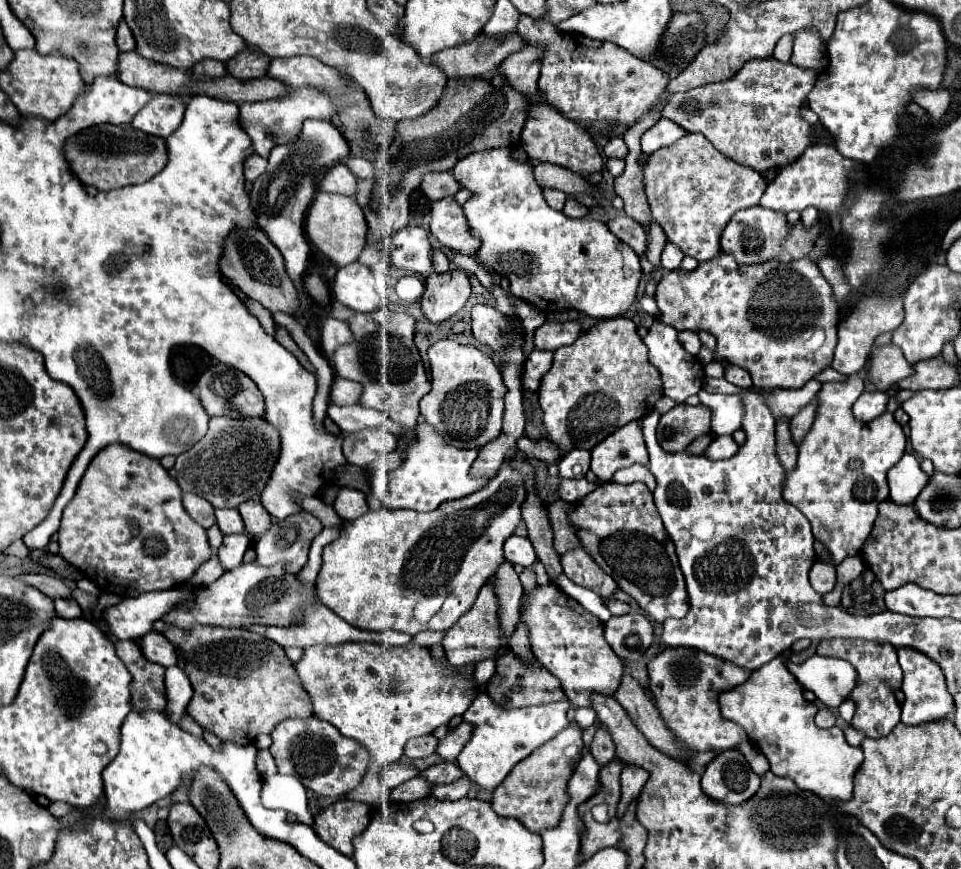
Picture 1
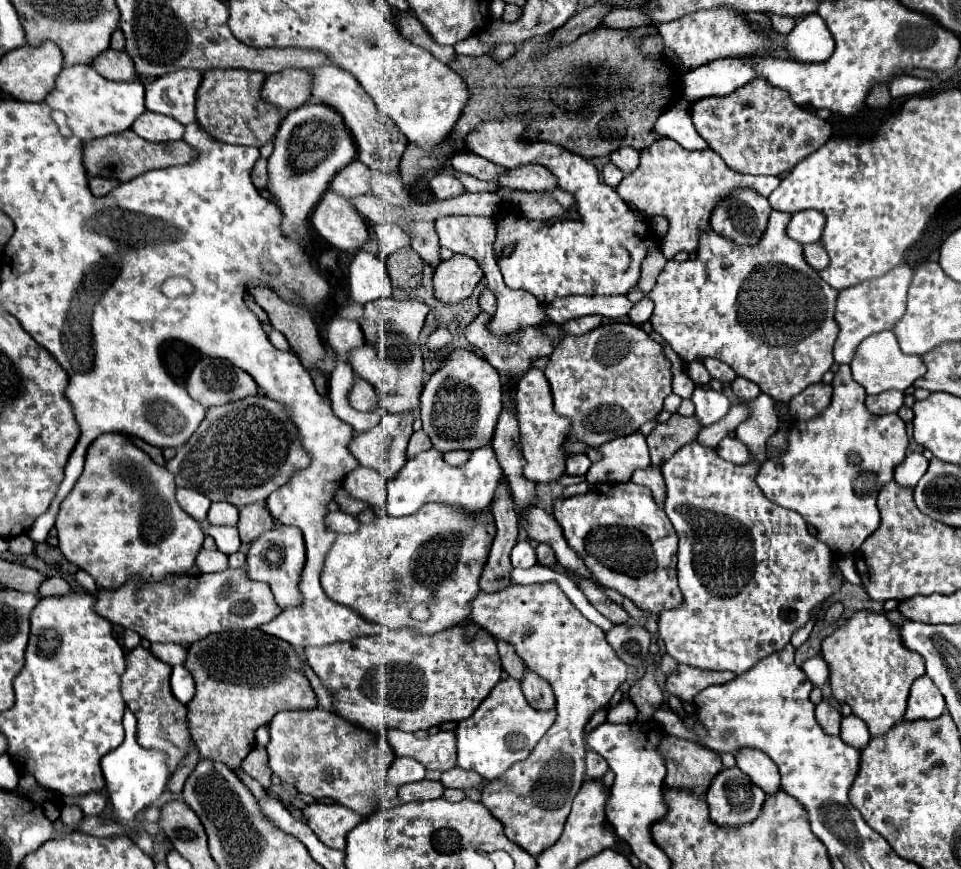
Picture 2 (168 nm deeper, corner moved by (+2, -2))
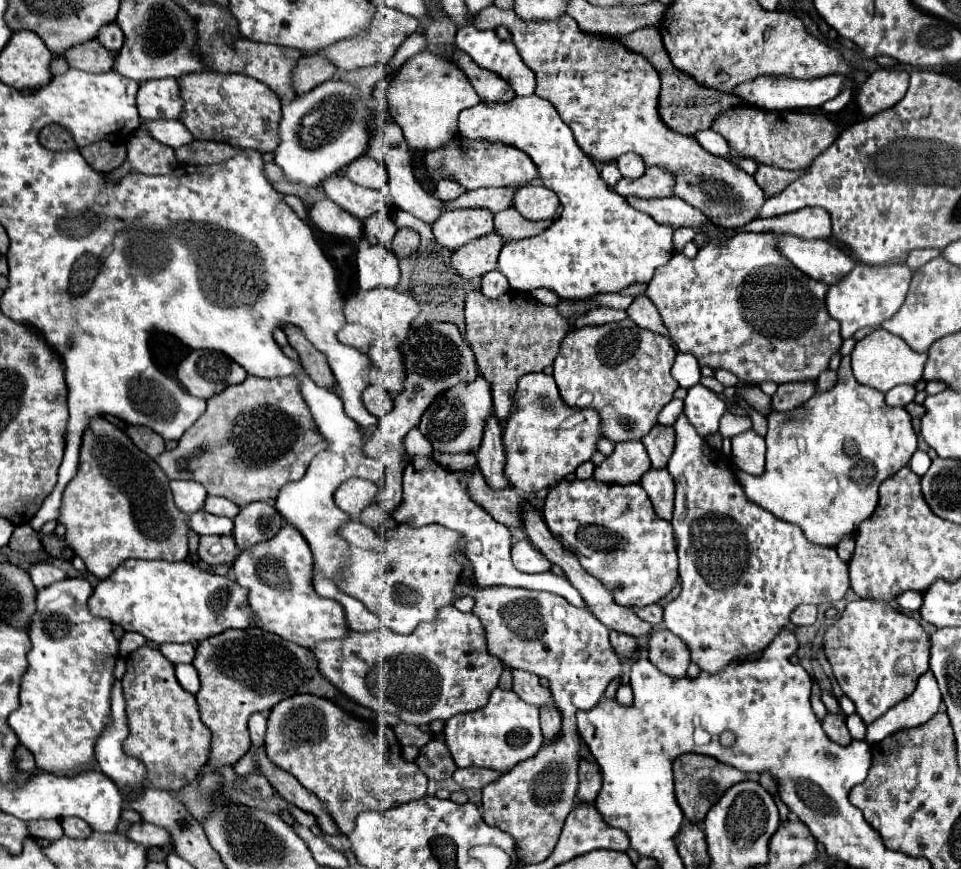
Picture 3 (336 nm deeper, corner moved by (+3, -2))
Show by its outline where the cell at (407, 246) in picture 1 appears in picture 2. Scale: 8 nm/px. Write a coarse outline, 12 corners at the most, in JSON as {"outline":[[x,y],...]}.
{"outline":[[376,225],[378,247],[386,257],[410,247],[398,225]]}

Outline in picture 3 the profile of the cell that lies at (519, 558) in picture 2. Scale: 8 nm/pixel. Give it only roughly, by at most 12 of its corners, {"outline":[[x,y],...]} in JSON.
{"outline":[[527,539],[515,543],[513,565],[521,573],[545,573],[551,561]]}

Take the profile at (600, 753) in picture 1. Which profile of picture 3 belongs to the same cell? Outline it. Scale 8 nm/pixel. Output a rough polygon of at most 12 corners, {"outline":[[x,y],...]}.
{"outline":[[595,761],[579,763],[577,797],[593,803],[601,789],[601,771]]}

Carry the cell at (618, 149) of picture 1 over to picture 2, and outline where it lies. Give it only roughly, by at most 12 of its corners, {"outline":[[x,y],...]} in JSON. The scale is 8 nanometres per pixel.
{"outline":[[620,147],[610,161],[628,175],[640,163],[640,151]]}

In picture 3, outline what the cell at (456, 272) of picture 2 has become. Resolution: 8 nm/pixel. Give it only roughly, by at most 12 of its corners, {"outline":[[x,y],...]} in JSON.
{"outline":[[497,231],[455,251],[453,267],[465,279],[497,267],[505,241]]}

